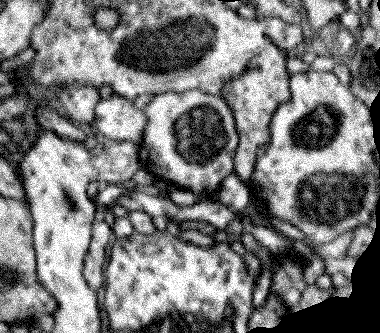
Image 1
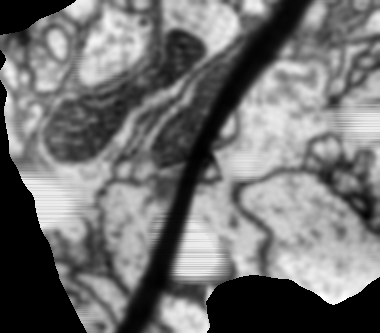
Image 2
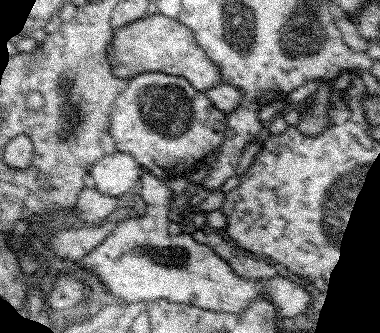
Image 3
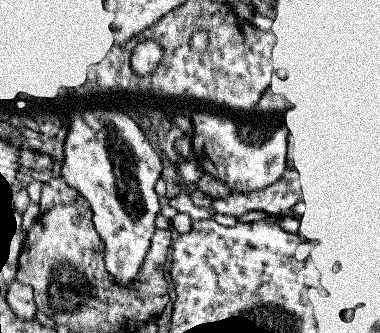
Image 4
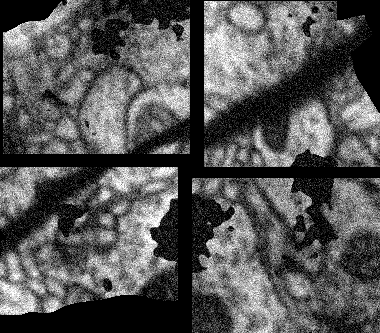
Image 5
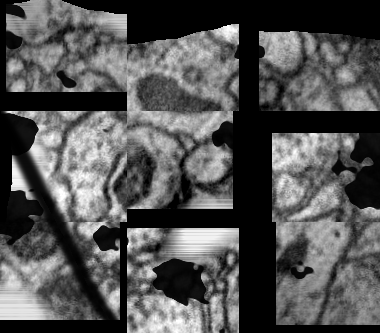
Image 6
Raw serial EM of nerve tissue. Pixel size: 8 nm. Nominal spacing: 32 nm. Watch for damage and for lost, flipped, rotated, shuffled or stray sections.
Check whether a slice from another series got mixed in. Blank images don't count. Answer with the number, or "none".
2

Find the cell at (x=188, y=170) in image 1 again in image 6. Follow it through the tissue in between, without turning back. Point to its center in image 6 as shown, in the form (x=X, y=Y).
(x=134, y=183)

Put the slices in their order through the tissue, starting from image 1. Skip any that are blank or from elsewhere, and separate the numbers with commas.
1, 6, 3, 5, 4

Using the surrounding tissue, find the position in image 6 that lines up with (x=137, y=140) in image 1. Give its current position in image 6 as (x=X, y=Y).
(x=189, y=185)

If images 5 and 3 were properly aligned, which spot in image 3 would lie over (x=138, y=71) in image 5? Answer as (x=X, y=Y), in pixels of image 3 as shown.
(x=106, y=73)

